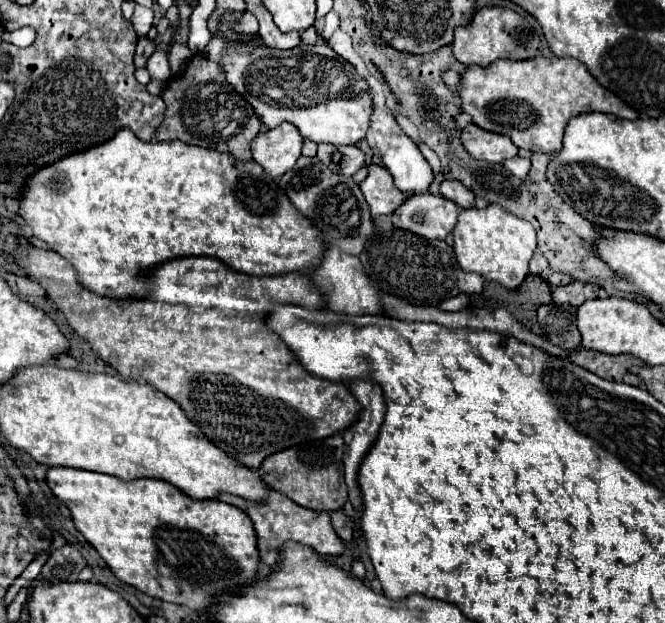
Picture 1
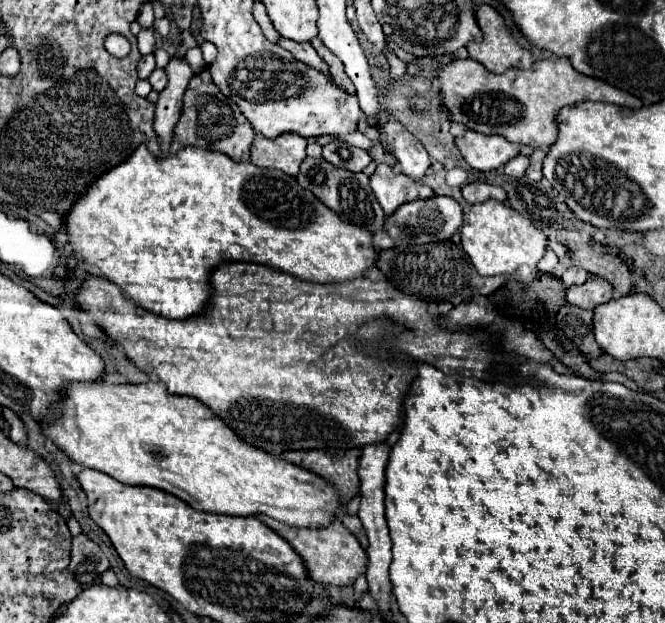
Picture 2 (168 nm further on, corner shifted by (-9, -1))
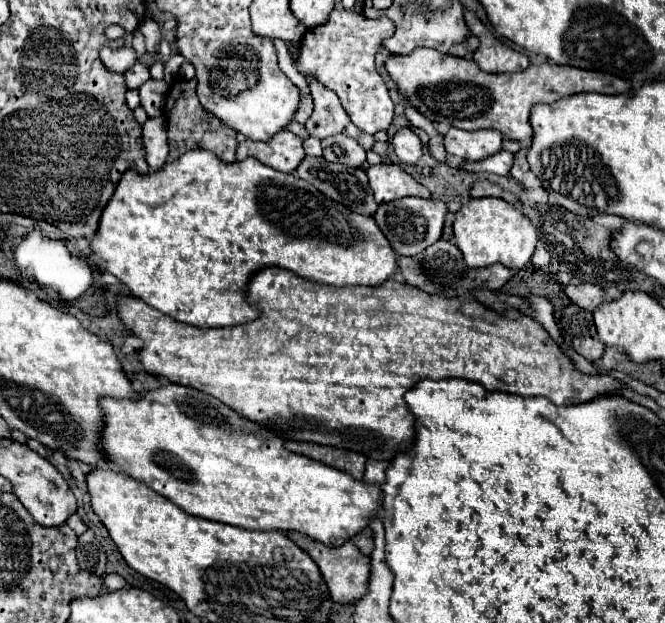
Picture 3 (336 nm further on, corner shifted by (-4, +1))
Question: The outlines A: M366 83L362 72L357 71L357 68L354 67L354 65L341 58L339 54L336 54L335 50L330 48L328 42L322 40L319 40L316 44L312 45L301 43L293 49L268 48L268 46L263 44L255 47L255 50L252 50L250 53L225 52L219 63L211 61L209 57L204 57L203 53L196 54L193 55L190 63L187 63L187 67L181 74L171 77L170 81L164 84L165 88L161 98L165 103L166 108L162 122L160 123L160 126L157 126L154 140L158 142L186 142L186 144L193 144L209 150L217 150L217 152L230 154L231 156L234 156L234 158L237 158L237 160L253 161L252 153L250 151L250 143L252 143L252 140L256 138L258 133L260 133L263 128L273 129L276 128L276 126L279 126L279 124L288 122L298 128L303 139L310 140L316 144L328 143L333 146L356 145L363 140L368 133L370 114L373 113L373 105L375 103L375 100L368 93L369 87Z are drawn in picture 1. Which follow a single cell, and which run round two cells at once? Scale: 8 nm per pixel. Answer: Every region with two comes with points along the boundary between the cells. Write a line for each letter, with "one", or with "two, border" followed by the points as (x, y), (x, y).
A: two, border (219, 63), (218, 66), (225, 79), (249, 104), (264, 127)

